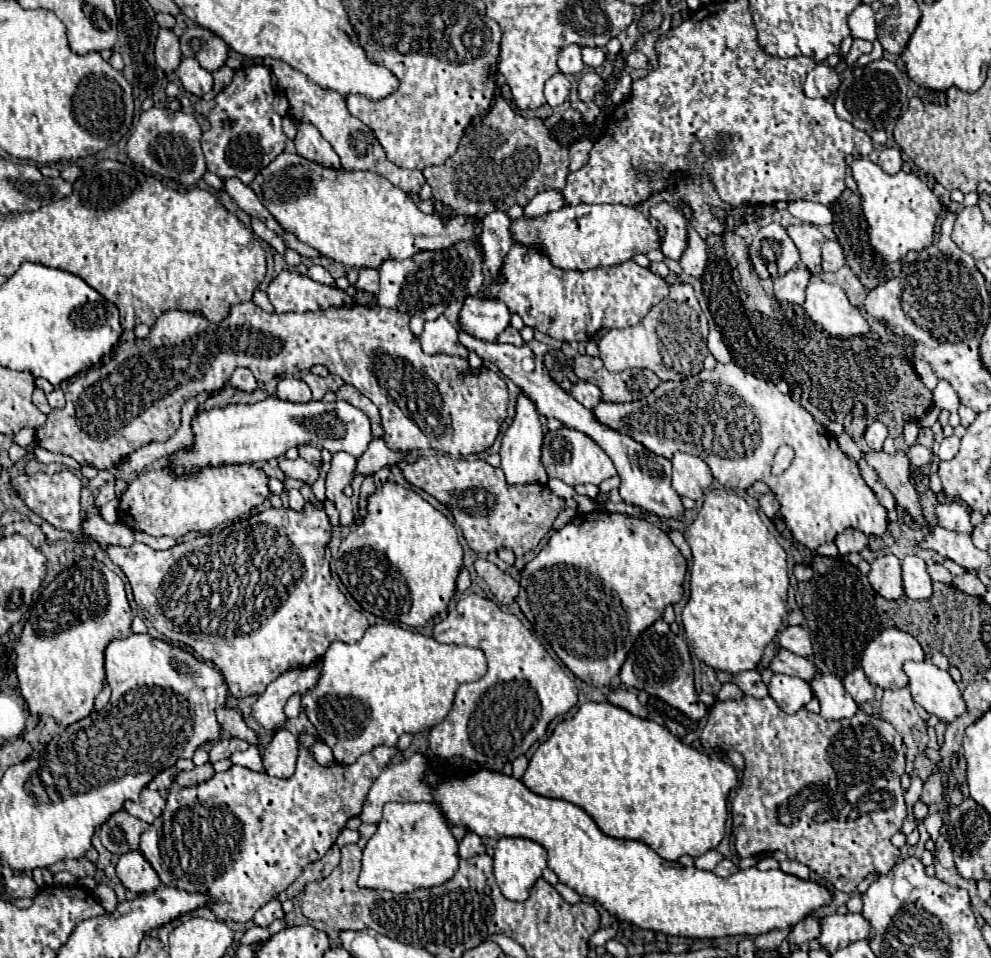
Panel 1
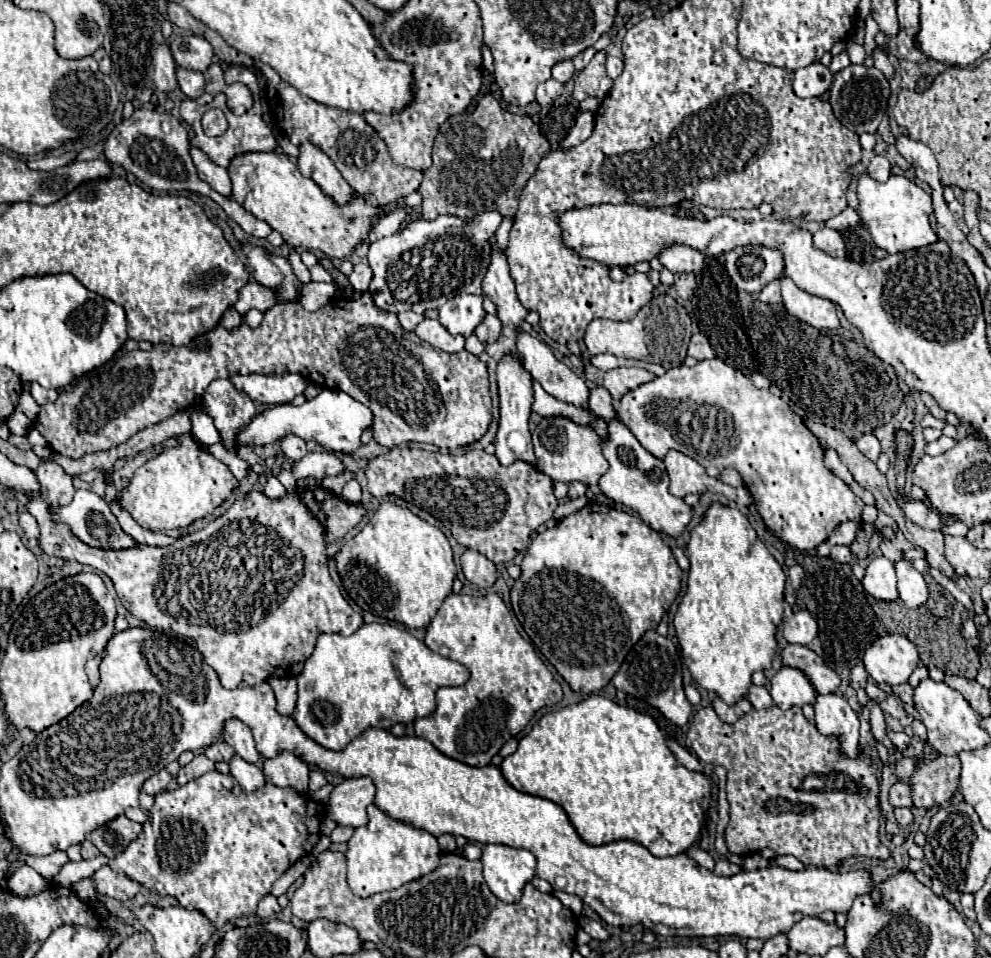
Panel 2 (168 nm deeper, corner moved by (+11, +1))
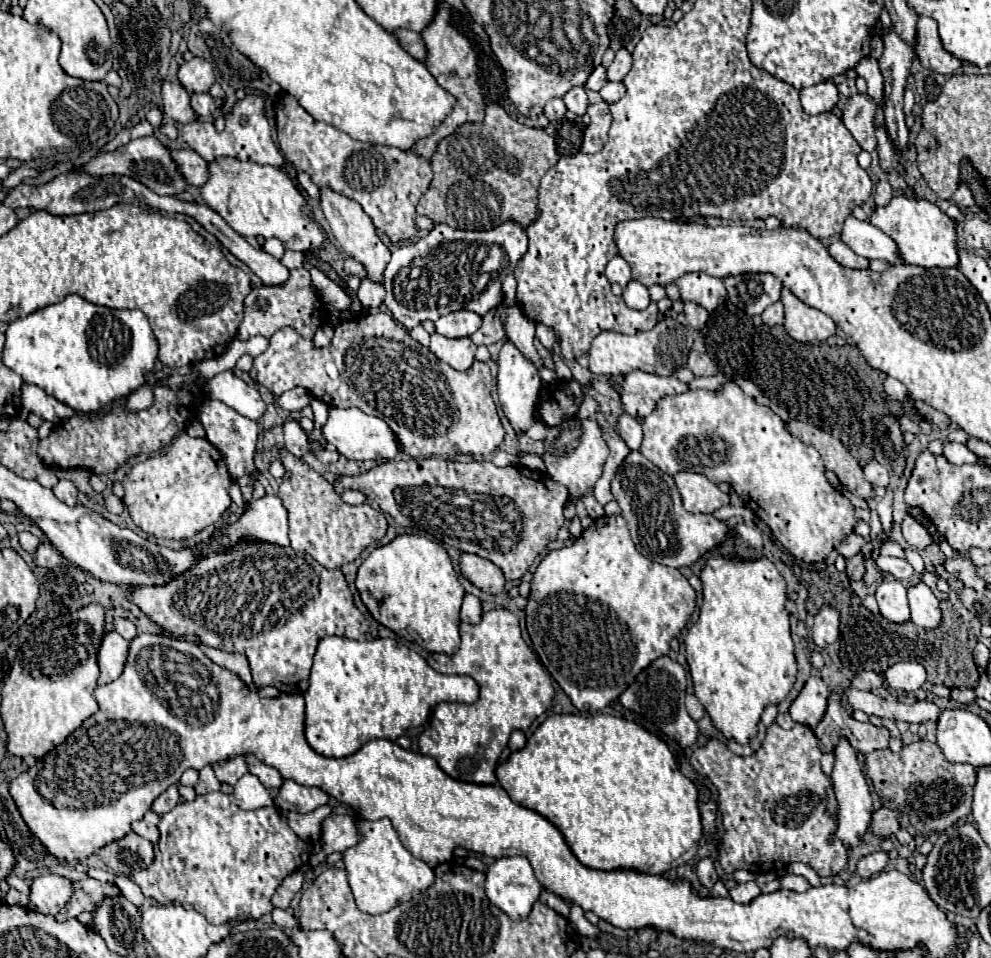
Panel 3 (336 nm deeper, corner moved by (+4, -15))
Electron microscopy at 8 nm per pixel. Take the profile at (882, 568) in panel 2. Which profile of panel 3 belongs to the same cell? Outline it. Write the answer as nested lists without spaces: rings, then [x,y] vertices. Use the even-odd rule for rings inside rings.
[[[883,580],[877,590],[875,598],[879,604],[881,616],[885,616],[889,622],[907,622],[909,620],[909,604],[907,604],[907,590],[899,580]]]

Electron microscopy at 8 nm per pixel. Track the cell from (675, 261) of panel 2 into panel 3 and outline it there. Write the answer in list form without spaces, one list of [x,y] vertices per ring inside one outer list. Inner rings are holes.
[[[703,272],[685,274],[685,276],[677,278],[675,284],[681,292],[681,300],[697,302],[709,312],[713,312],[719,304],[723,304],[725,296],[727,296],[723,280],[709,276],[709,274],[703,274]]]

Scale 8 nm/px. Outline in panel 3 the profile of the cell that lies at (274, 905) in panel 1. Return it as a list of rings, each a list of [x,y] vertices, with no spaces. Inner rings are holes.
[[[275,908],[273,912],[271,912],[271,918],[273,918],[273,922],[279,926],[279,928],[293,928],[297,922],[295,922],[295,918],[291,916],[291,914],[287,914],[285,910],[281,910],[281,908]]]

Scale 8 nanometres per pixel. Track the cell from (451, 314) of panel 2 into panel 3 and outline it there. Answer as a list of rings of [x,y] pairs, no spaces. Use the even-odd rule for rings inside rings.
[[[469,310],[451,312],[435,322],[437,334],[447,338],[469,338],[473,332],[477,332],[477,328],[481,328],[481,316]]]

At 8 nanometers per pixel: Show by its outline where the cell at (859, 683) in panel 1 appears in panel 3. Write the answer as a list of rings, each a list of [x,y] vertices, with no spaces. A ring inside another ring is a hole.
[[[859,672],[851,680],[851,686],[859,688],[859,690],[877,690],[883,686],[883,680],[875,672]]]

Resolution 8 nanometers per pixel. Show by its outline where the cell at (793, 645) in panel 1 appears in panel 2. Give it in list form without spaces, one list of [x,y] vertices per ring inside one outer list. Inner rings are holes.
[[[796,610],[796,614],[784,624],[784,638],[790,644],[808,646],[818,634],[818,622],[808,610]]]

